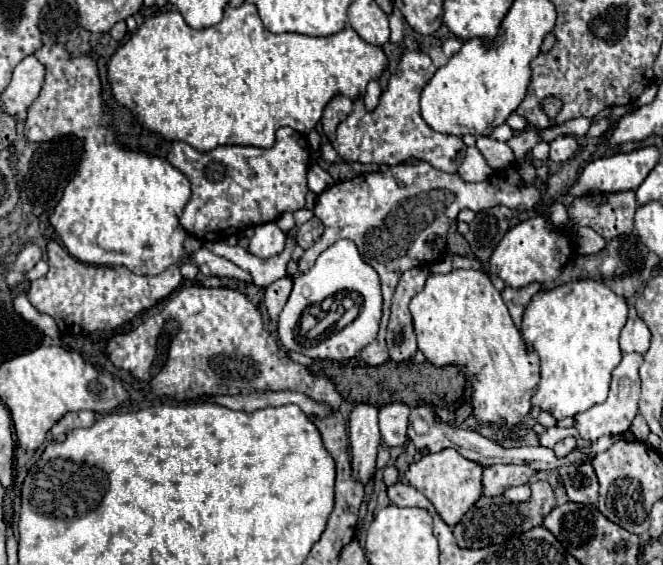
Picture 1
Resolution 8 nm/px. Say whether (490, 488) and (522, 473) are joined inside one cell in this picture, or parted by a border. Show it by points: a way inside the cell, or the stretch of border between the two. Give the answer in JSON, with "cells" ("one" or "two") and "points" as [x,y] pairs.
{"cells":"one","points":[[504,474]]}

